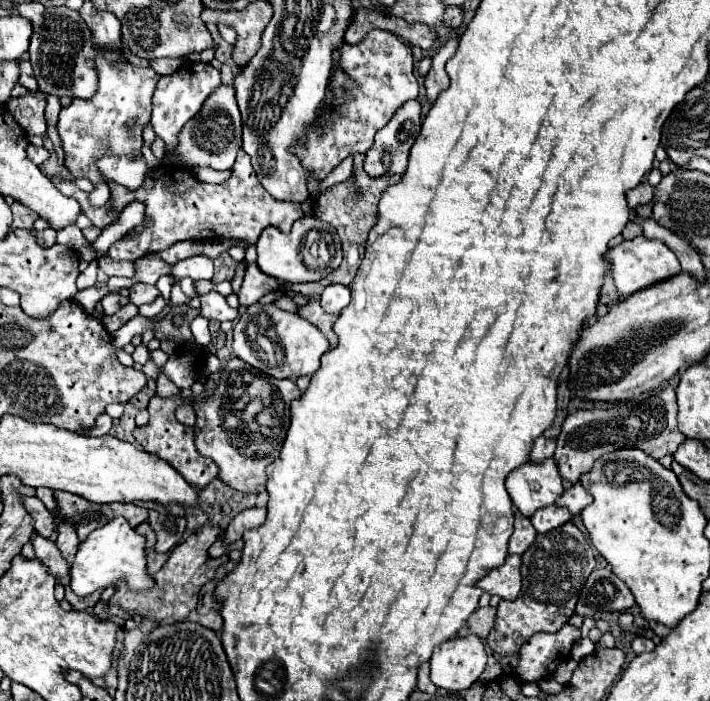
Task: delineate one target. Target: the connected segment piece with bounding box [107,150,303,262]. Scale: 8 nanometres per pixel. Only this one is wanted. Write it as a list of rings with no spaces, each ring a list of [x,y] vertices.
[[[239,150],[237,162],[233,164],[231,178],[225,184],[205,184],[199,182],[189,170],[183,170],[183,166],[159,166],[157,170],[147,172],[147,178],[141,188],[127,190],[125,186],[109,182],[113,200],[121,210],[133,202],[141,200],[147,206],[147,218],[151,224],[133,238],[133,242],[115,242],[109,248],[109,256],[113,260],[131,260],[165,250],[171,244],[179,240],[207,240],[207,238],[225,238],[225,240],[247,240],[249,244],[255,244],[261,230],[267,226],[277,226],[283,232],[289,232],[293,222],[303,216],[299,204],[291,202],[275,202],[275,198],[269,198],[269,192],[261,186],[261,182],[255,176],[255,170],[251,166],[249,154]]]

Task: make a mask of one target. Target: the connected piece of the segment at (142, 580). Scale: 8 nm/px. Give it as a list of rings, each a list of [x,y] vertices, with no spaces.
[[[123,516],[105,524],[95,534],[89,534],[85,542],[81,542],[73,568],[71,568],[71,590],[77,596],[91,596],[95,590],[105,590],[109,586],[117,588],[121,582],[127,584],[133,592],[145,592],[155,588],[155,580],[147,570],[147,548],[145,538],[137,534]]]

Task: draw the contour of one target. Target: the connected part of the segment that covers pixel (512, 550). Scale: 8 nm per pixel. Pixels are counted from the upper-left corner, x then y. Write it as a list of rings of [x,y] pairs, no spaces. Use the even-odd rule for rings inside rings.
[[[517,512],[517,514],[515,514],[515,532],[513,532],[511,540],[509,540],[509,554],[519,554],[519,556],[523,556],[525,550],[533,544],[535,536],[537,536],[537,530],[533,528],[531,520],[525,518],[525,516],[521,516],[521,514]]]

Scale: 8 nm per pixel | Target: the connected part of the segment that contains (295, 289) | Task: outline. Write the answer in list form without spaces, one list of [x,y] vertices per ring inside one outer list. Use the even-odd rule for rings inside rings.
[[[357,154],[357,156],[355,156],[355,166],[353,166],[353,178],[347,180],[347,182],[341,182],[341,184],[331,186],[327,192],[323,192],[321,196],[317,196],[315,206],[313,206],[315,216],[317,216],[319,220],[323,220],[323,222],[335,226],[337,232],[339,232],[339,236],[341,236],[341,242],[343,242],[343,262],[341,262],[341,266],[339,266],[337,270],[333,270],[333,274],[325,276],[325,278],[319,280],[319,282],[307,282],[307,284],[297,284],[297,286],[283,284],[277,294],[263,296],[263,298],[259,300],[259,304],[271,304],[271,302],[275,302],[275,298],[279,298],[279,296],[285,294],[285,292],[291,292],[291,294],[305,294],[307,298],[315,298],[315,296],[319,296],[319,294],[323,292],[323,288],[329,286],[329,284],[339,282],[339,284],[349,286],[349,284],[353,282],[353,278],[355,278],[355,272],[357,272],[361,260],[363,260],[367,234],[369,234],[369,230],[377,224],[377,202],[379,202],[379,196],[381,196],[381,192],[383,192],[387,186],[393,186],[393,184],[397,184],[399,180],[401,180],[401,176],[391,176],[391,174],[379,176],[379,178],[369,178],[369,176],[365,174],[365,170],[363,170],[363,156]],[[353,186],[359,188],[359,194],[353,192]]]

